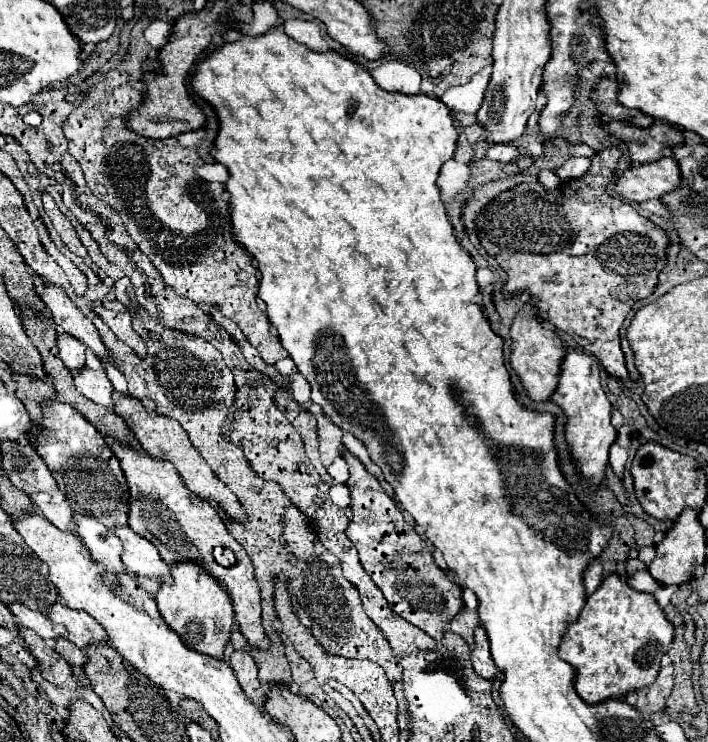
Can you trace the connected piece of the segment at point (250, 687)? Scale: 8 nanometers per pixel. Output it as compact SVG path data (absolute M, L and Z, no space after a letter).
M233 651L229 655L229 661L231 661L231 667L237 675L237 681L239 685L243 687L243 691L247 693L247 697L259 707L263 709L265 705L265 689L261 687L261 681L257 679L257 665L255 661L251 659L251 655L247 651Z

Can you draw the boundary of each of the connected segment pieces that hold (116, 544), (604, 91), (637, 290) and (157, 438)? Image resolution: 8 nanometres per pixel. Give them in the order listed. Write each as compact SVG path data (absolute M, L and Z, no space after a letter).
M81 535L85 547L91 551L93 559L103 563L105 569L117 577L125 573L125 565L121 561L121 541L115 535Z
M601 79L597 83L591 97L597 103L597 109L603 117L617 119L617 121L629 121L629 123L639 125L639 127L649 127L655 121L653 117L645 117L645 113L641 113L637 109L625 109L617 101L617 91L619 91L617 79Z
M619 147L595 153L589 171L581 179L563 183L557 193L543 191L539 183L517 185L501 193L477 217L477 229L485 251L507 273L503 293L529 293L539 301L541 319L573 337L599 339L601 365L609 375L627 379L619 329L633 303L657 289L657 277L667 261L669 237L631 205L607 193L619 157Z
M113 393L113 401L115 401L115 413L125 419L125 423L131 427L131 431L137 437L137 441L141 443L141 447L149 455L153 455L157 459L163 459L163 461L171 461L175 465L175 469L181 473L181 477L185 479L185 485L195 495L199 495L205 501L215 501L217 509L223 511L227 517L231 517L235 523L247 523L247 513L241 507L241 503L237 501L235 493L231 489L227 489L227 485L217 475L213 475L213 471L209 469L207 461L197 453L197 449L189 441L185 429L181 429L181 425L175 419L165 417L165 415L157 415L157 413L149 413L141 405L141 401L137 401L133 397L125 397L125 395L119 395L119 393Z

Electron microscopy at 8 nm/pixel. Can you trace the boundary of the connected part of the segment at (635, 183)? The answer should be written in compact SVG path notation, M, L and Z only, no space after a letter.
M663 157L653 163L637 163L623 177L617 181L617 191L629 201L647 201L647 199L661 199L665 193L671 193L681 187L681 173L677 161L673 157Z

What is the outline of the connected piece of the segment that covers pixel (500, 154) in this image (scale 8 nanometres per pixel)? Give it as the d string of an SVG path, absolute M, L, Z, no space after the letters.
M495 145L489 148L485 154L485 158L499 162L514 161L519 156L529 156L530 152L525 148L516 148L513 145Z

